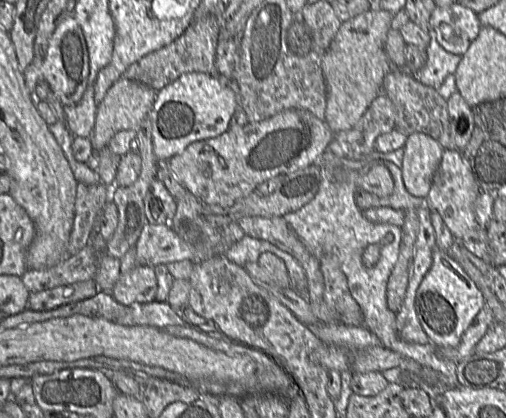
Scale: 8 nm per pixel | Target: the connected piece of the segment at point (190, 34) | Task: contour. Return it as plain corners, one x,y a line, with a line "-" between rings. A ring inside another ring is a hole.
193,16
193,21
187,29
170,44
155,50
135,63
124,72
123,77
140,82
154,90
160,90
189,72
202,72
211,76
219,76
215,66
216,47
219,38
219,24
215,16

